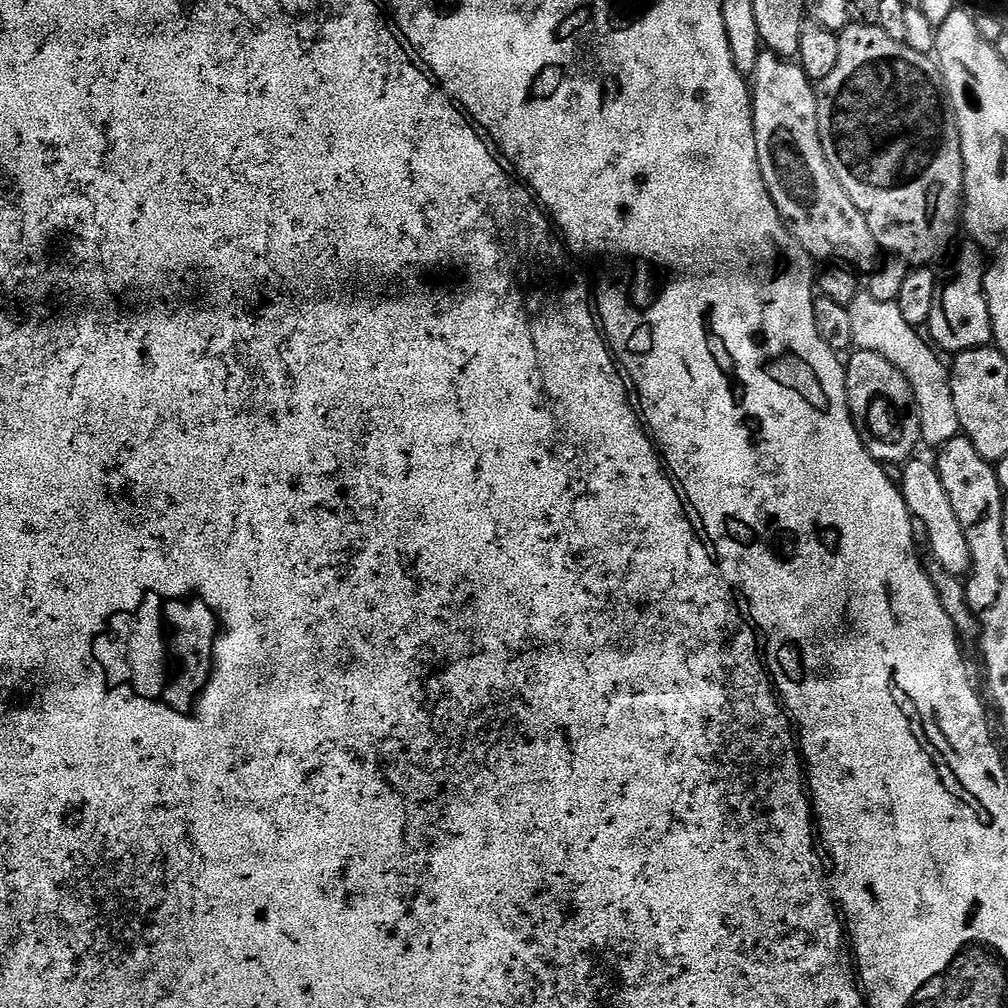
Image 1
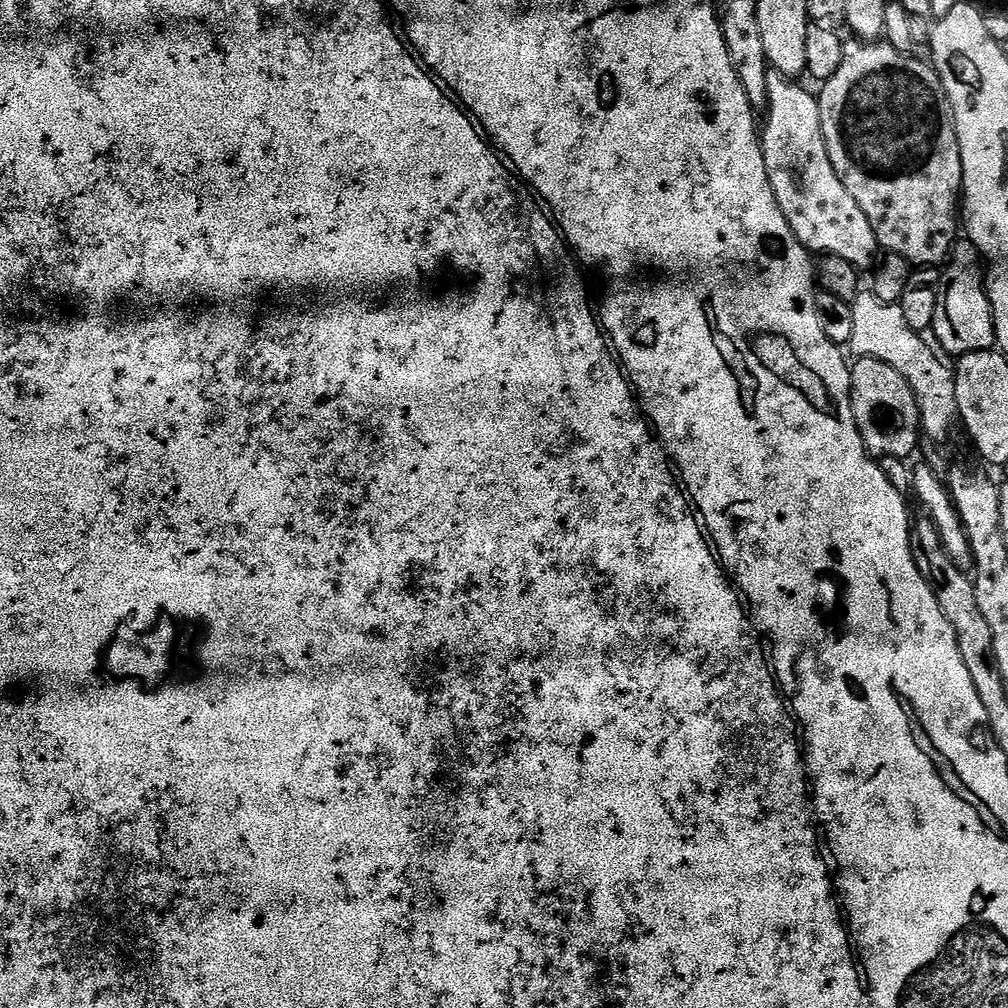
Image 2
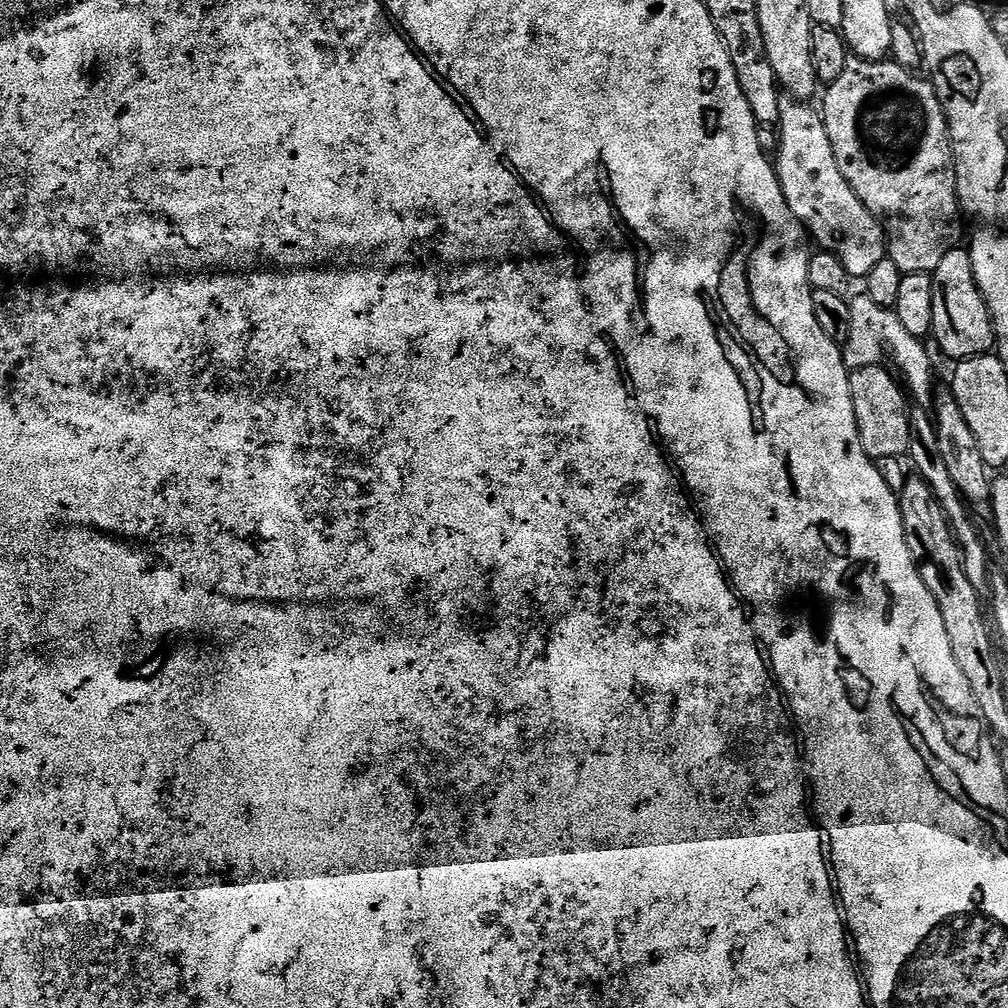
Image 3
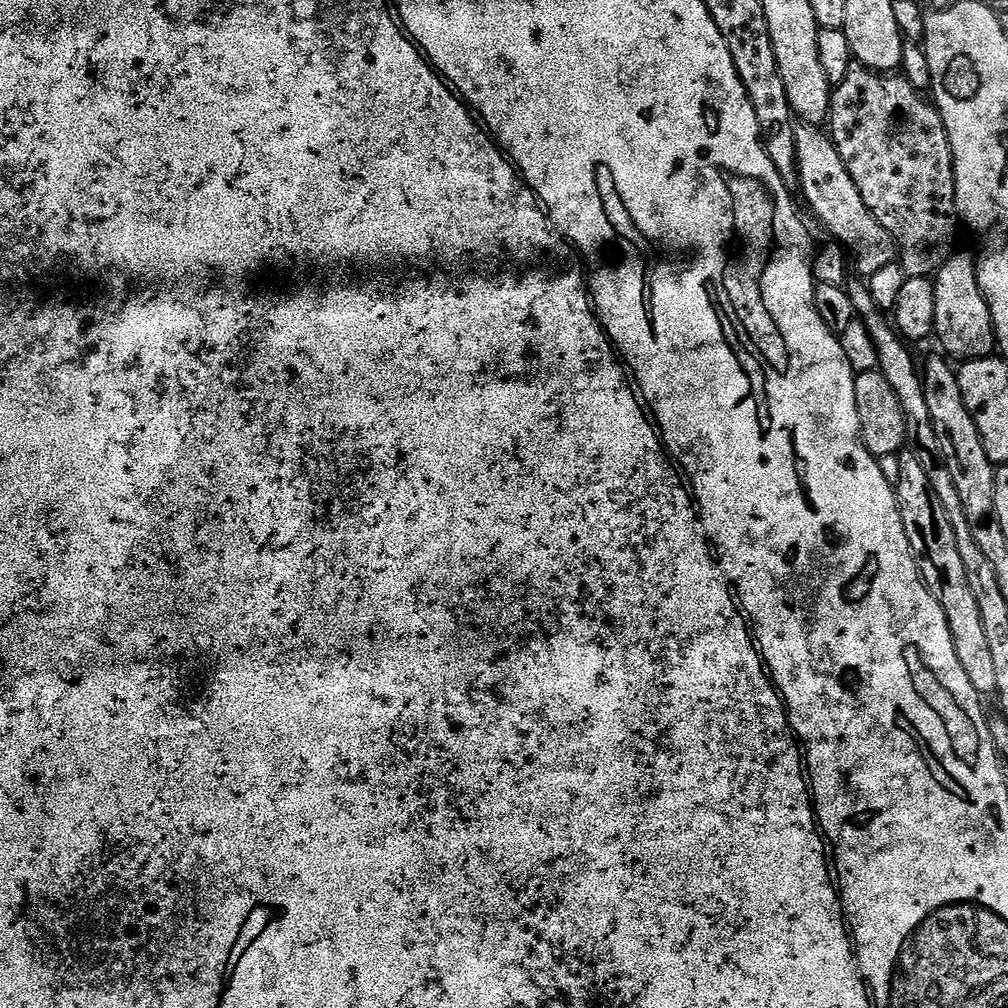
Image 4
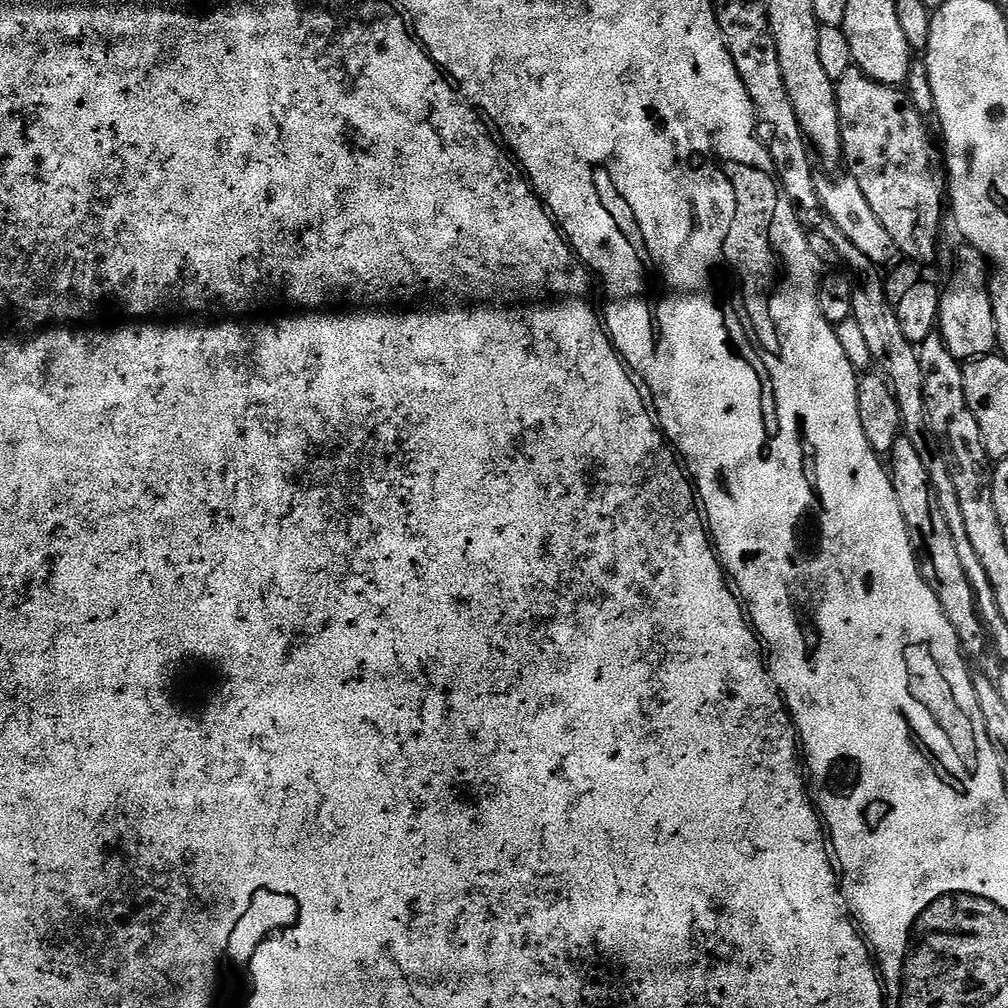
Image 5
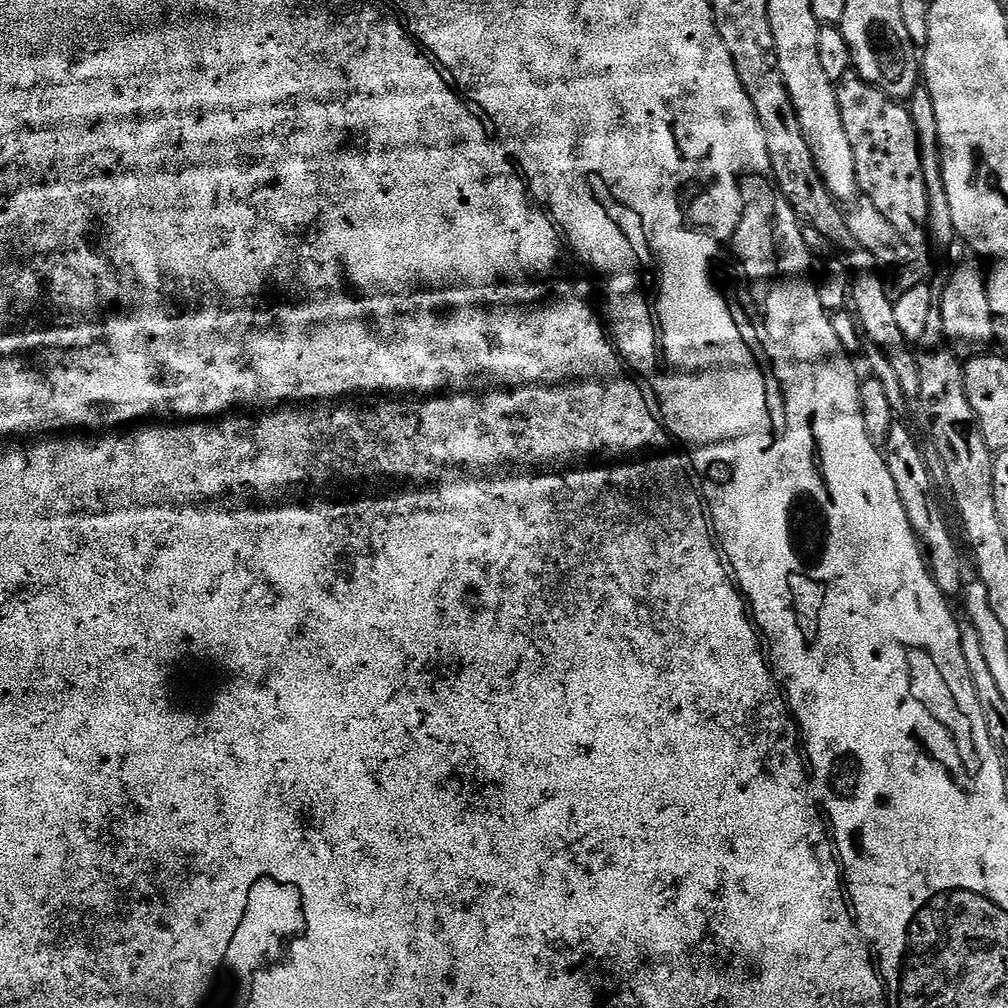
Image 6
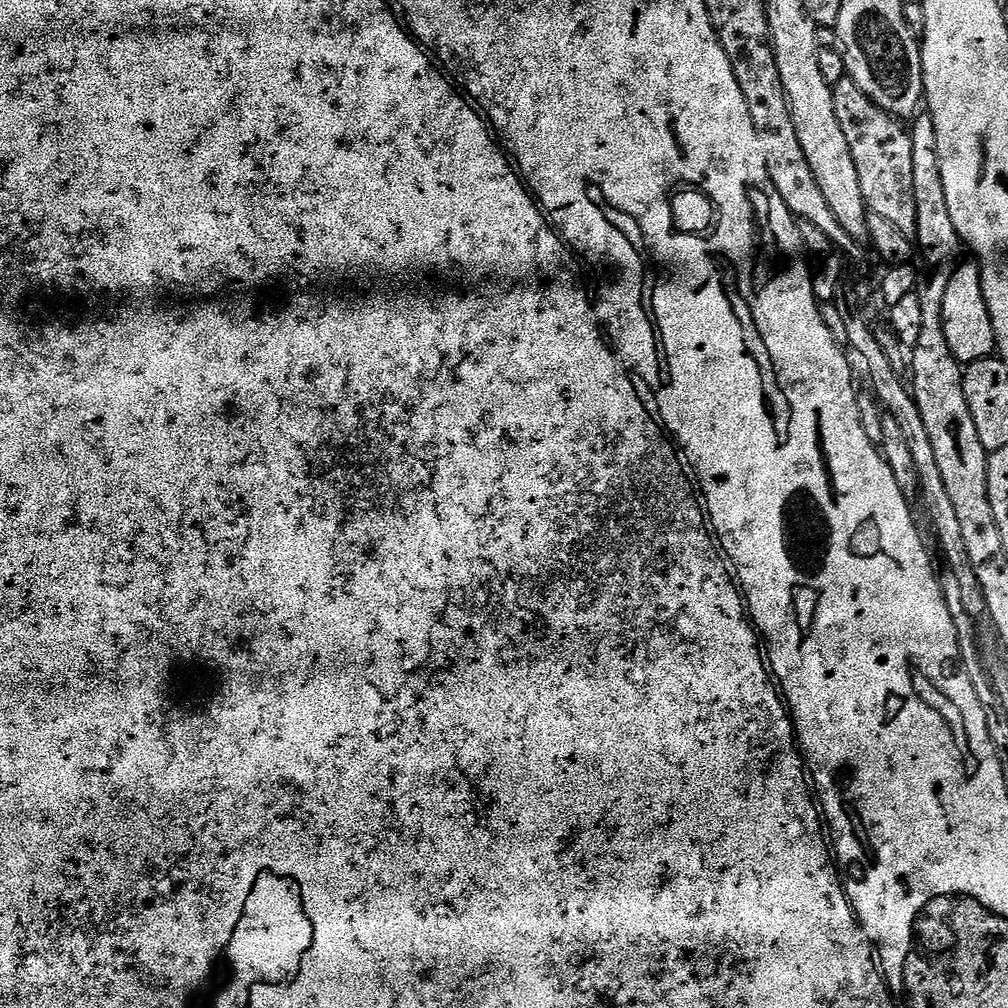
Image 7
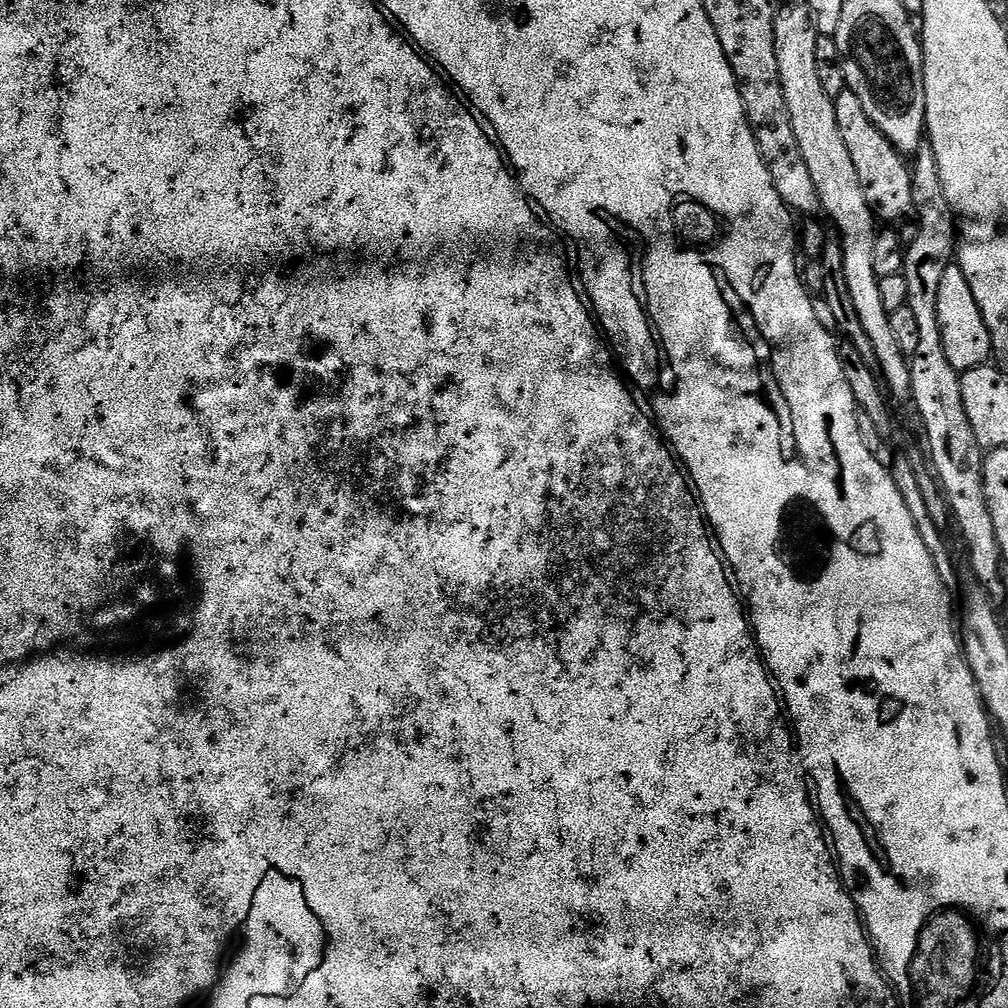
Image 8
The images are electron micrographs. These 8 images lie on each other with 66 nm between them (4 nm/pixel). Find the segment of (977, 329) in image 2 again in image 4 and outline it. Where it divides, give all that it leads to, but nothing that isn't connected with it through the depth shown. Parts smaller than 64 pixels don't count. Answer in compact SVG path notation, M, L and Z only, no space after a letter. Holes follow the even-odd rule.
M959 252L947 257L941 263L940 271L934 277L936 285L934 332L937 337L940 335L940 344L945 348L943 351L949 357L957 356L957 361L963 362L993 355L997 342L996 327L992 325L988 300L980 289L977 257L972 257L968 252Z

